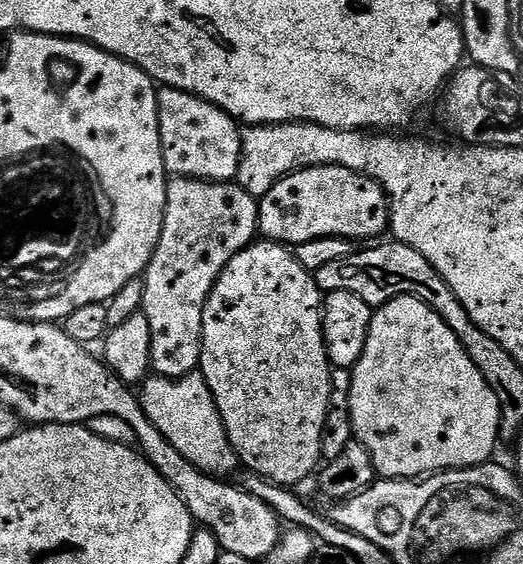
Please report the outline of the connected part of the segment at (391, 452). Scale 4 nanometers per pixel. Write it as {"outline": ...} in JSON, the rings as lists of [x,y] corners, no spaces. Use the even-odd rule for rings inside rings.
{"outline":[[[400,296],[391,302],[380,305],[373,313],[373,321],[367,334],[367,342],[359,362],[352,368],[353,381],[351,382],[351,422],[353,423],[353,435],[356,443],[362,444],[371,454],[373,471],[378,477],[387,480],[412,480],[414,478],[425,478],[430,474],[448,472],[458,468],[475,468],[478,464],[486,463],[489,456],[499,445],[499,433],[501,431],[501,403],[499,398],[491,390],[491,386],[479,374],[475,362],[467,354],[467,350],[459,342],[459,338],[443,322],[443,318],[429,304],[424,304],[414,296]]]}

